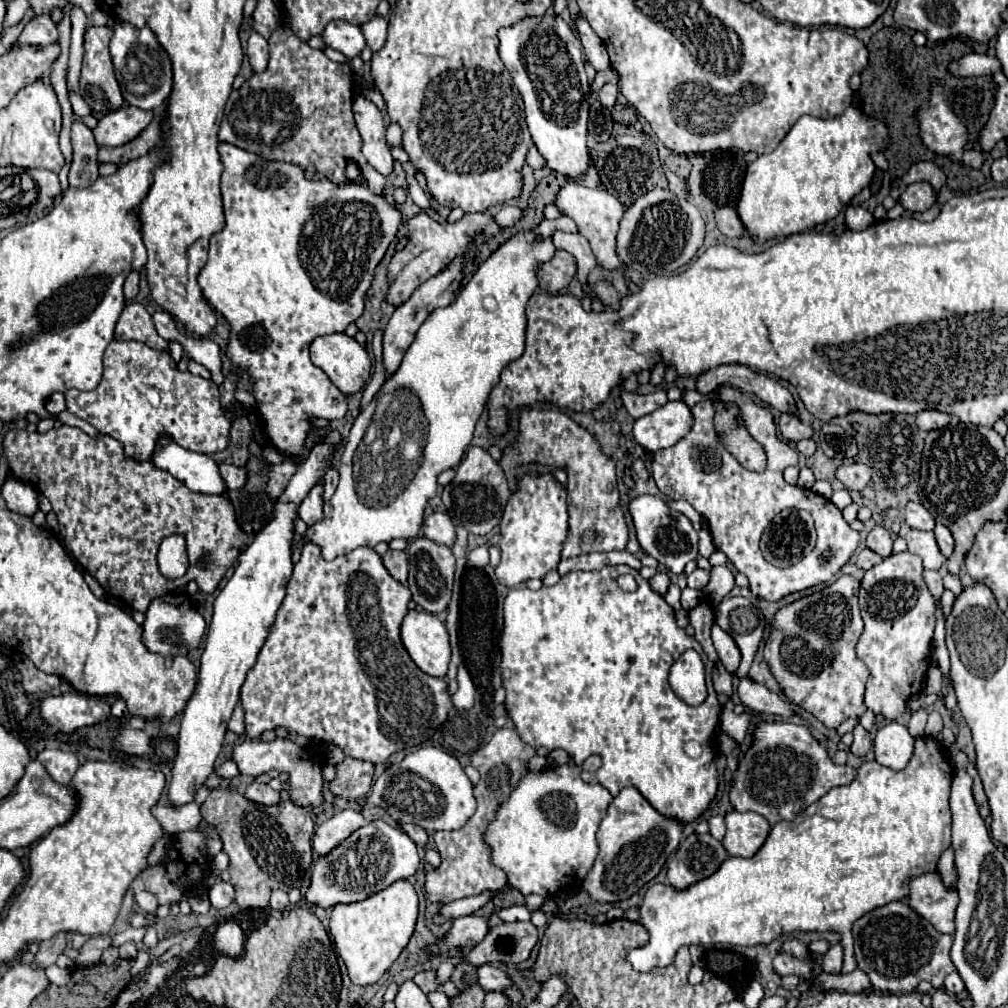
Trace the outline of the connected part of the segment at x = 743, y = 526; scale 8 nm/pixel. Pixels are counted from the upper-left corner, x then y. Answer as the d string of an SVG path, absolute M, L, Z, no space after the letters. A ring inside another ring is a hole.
M719 387L717 391L721 401L731 401L739 405L741 417L749 433L755 441L759 441L765 447L767 471L751 473L745 467L741 467L731 453L727 453L727 449L719 443L717 431L713 427L713 401L705 399L691 409L695 419L693 429L673 447L661 449L653 455L651 473L659 491L669 499L685 499L695 507L695 511L707 521L715 547L729 557L729 561L737 567L739 573L747 575L753 595L763 597L767 601L779 601L789 593L803 591L817 583L829 581L855 553L859 545L859 533L849 527L849 523L841 515L841 509L837 509L829 499L809 489L789 485L783 479L783 469L789 465L797 465L797 451L785 441L779 441L771 411L767 407L755 405L739 389ZM787 507L805 509L813 515L813 519L817 519L819 543L813 549L813 553L807 555L807 559L801 559L799 563L787 569L777 569L765 561L759 549L759 541L767 527L767 519L773 519L779 511ZM825 553L829 553L829 557L825 557Z

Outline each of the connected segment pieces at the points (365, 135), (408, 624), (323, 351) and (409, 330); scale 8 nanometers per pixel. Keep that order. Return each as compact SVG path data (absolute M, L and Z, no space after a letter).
M359 95L353 103L355 111L355 123L359 129L359 135L363 139L363 155L383 177L387 177L393 171L395 159L389 153L389 145L385 141L385 121L381 111L367 101L363 95Z
M423 609L409 611L401 625L401 639L415 665L431 675L445 677L451 661L447 627Z
M345 333L317 337L311 343L311 361L345 395L359 391L371 373L365 347Z
M457 257L445 271L437 273L435 277L431 277L429 281L425 281L411 297L407 303L403 303L401 307L395 309L393 317L389 319L387 323L387 329L385 329L385 335L383 335L383 365L385 365L385 373L387 377L393 375L399 365L401 365L401 359L405 355L405 351L409 349L409 345L413 343L413 337L417 335L417 329L423 325L423 321L437 309L437 307L447 307L455 301L455 291L461 287L461 265L465 259L471 259L471 257Z

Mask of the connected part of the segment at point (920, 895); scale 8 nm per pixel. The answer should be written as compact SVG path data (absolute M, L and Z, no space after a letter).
M937 871L919 875L909 883L907 905L925 917L939 933L955 931L957 901L957 891L945 889L943 881L937 877Z

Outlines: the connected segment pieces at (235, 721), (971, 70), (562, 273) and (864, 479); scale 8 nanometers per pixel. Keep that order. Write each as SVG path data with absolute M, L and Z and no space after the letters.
M237 703L235 705L235 711L233 711L233 715L231 715L231 719L229 719L229 729L233 731L233 733L237 733L237 735L243 735L243 731L245 731L245 725L243 725L243 707L241 707L241 703Z
M971 53L971 55L965 55L963 59L959 59L957 63L951 63L949 71L957 77L979 77L979 75L1001 71L1001 63L997 61L997 57Z
M555 251L555 255L537 267L537 279L539 287L547 293L557 293L569 285L569 281L575 277L575 257L567 251Z
M853 463L853 465L843 465L837 469L837 479L845 483L849 489L859 489L865 487L871 479L871 471L863 463Z

